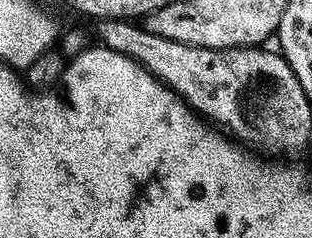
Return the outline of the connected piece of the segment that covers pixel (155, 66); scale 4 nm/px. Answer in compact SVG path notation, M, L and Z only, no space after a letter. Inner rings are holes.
M100 20L97 24L98 39L101 41L102 47L112 48L121 54L125 54L130 60L136 60L140 66L146 68L148 72L158 76L164 84L170 86L174 91L180 92L185 86L185 90L189 90L186 97L188 101L196 109L202 110L210 121L218 121L219 124L232 125L239 122L239 114L235 110L237 106L237 96L241 92L241 88L251 82L257 76L265 76L269 80L277 80L277 78L294 78L293 70L288 66L286 58L278 51L270 52L267 46L259 46L259 54L257 48L254 52L223 52L219 56L206 52L201 46L186 44L185 42L170 41L169 38L157 37L155 34L147 33L141 26L129 20ZM219 58L219 62L223 64L223 74L229 74L227 86L223 86L225 96L217 94L215 98L201 98L201 94L205 94L205 84L201 80L205 80L205 76L201 72L209 72L213 70L213 64ZM255 62L255 64L251 64ZM233 76L241 76L243 78L233 78Z

